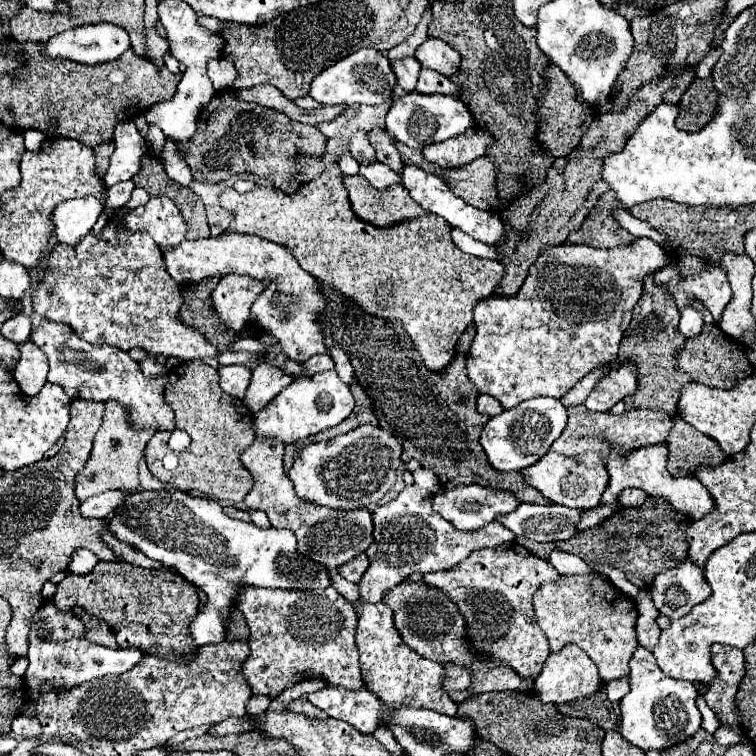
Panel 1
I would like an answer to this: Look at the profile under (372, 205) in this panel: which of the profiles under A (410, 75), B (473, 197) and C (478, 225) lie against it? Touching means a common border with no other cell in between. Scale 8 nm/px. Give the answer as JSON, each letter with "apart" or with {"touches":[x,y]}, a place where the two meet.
{"A":"apart","B":"apart","C":{"touches":[413,199]}}

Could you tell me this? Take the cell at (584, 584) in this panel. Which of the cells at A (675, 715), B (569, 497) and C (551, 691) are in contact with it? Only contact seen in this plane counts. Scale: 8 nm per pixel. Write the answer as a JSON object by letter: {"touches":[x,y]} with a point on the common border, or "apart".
{"A":{"touches":[629,660]},"B":"apart","C":{"touches":[585,653]}}

